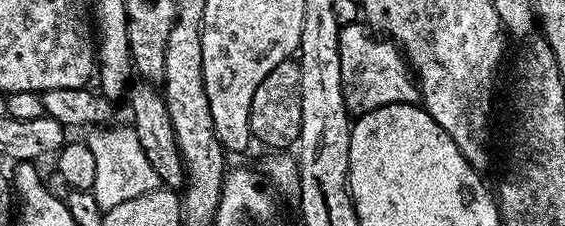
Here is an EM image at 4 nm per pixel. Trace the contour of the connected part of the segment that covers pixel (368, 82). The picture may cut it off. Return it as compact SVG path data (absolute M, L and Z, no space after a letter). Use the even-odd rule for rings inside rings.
M359 23L345 25L339 30L339 54L347 108L352 114L362 115L386 105L410 105L420 100L419 87L407 58L394 41L376 35Z

